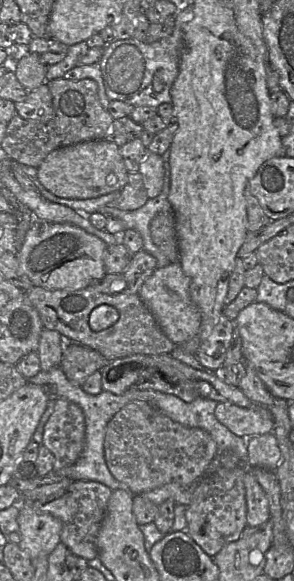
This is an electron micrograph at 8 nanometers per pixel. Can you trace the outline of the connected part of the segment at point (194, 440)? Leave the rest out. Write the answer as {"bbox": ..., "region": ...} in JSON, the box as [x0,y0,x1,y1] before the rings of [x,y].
{"bbox":[104,400,217,495],"region":[[[141,400],[132,401],[118,410],[108,421],[104,437],[104,456],[110,473],[128,486],[128,491],[139,495],[168,483],[184,487],[194,485],[202,478],[208,465],[217,454],[217,445],[208,432],[195,427],[186,427],[173,421],[161,410]]]}

